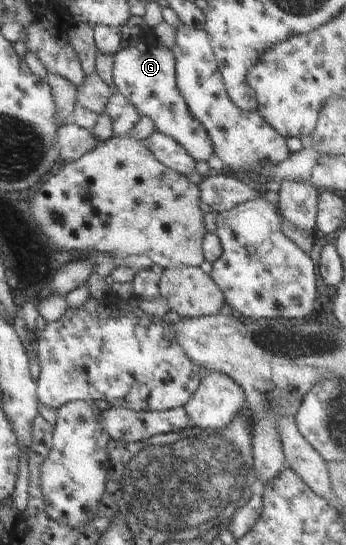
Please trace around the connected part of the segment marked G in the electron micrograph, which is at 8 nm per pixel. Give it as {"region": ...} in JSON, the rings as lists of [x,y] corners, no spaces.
{"region":[[[153,30],[142,35],[135,46],[121,48],[114,56],[114,90],[121,93],[145,116],[149,116],[160,133],[176,140],[194,161],[206,162],[214,148],[205,127],[192,115],[176,83],[174,54],[157,42]]]}

